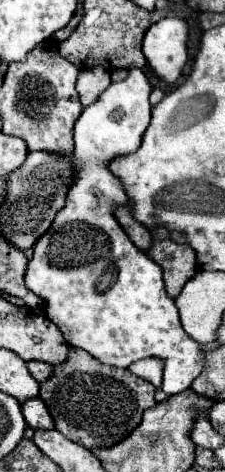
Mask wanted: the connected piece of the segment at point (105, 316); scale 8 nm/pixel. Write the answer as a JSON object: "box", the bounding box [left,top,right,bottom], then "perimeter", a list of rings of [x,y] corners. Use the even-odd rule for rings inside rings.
{"box":[24,69,204,395],"perimeter":[[[130,69],[128,79],[112,83],[96,103],[82,111],[74,125],[74,183],[66,195],[66,205],[56,213],[50,229],[36,241],[24,281],[32,293],[44,299],[46,317],[62,331],[68,345],[84,349],[98,361],[114,367],[128,367],[130,363],[144,357],[160,357],[164,359],[162,391],[176,395],[186,391],[190,383],[202,373],[204,353],[200,351],[200,343],[186,337],[186,331],[178,321],[178,309],[166,295],[162,269],[128,239],[124,229],[114,219],[114,207],[126,203],[128,197],[122,181],[108,169],[112,159],[134,153],[142,143],[142,135],[150,123],[150,93],[152,85],[144,71]],[[62,251],[76,251],[76,259],[62,259]]]}

